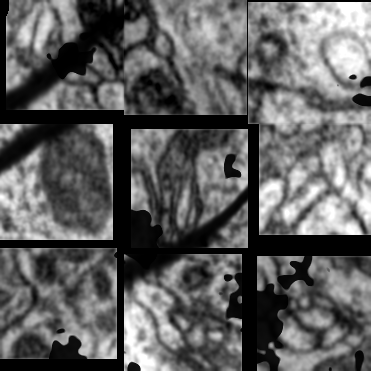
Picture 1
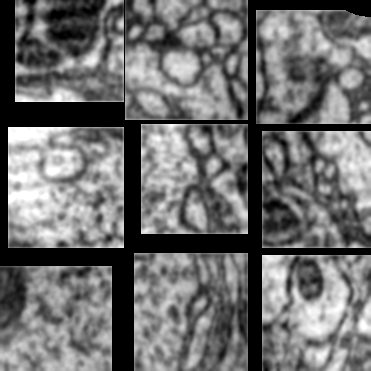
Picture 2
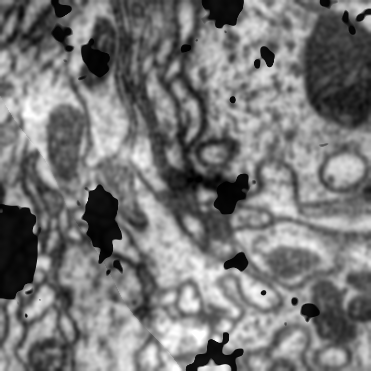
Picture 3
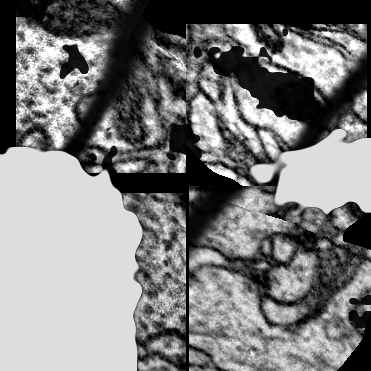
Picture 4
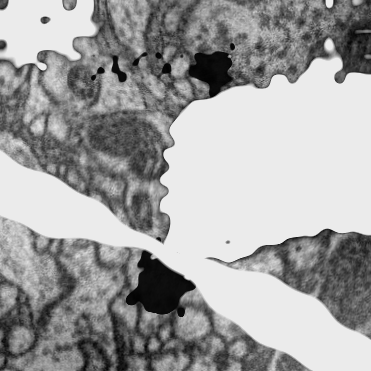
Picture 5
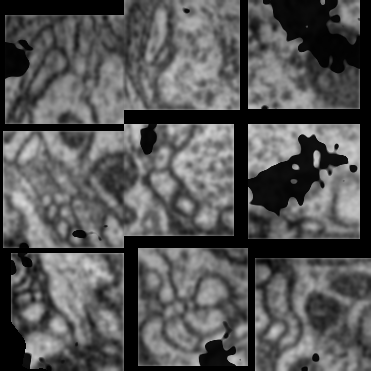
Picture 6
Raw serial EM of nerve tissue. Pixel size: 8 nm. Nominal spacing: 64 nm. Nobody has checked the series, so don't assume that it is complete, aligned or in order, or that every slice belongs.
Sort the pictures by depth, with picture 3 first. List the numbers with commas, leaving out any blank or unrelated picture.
3, 4, 1, 6, 2, 5

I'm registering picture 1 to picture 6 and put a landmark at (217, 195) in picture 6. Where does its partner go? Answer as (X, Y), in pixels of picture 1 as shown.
(209, 315)

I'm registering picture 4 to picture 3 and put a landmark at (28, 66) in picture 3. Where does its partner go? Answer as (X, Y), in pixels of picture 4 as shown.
(226, 91)

